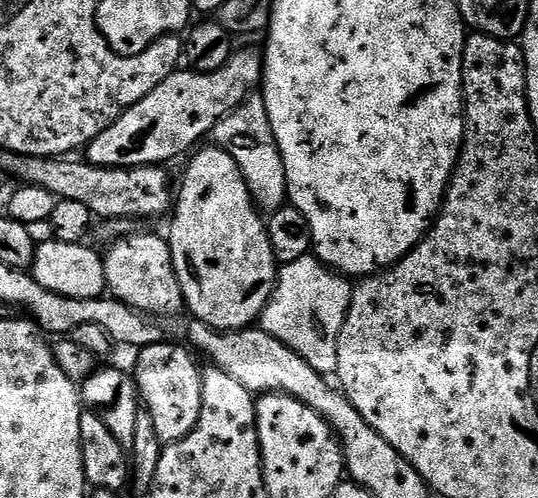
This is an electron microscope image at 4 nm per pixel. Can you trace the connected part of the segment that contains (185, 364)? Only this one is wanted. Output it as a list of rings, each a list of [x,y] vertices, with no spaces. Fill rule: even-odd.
[[[170,340],[144,346],[138,351],[139,363],[133,369],[142,405],[153,416],[157,436],[165,444],[189,436],[201,416],[203,370],[199,366],[200,359],[186,345],[183,346],[174,346]]]

